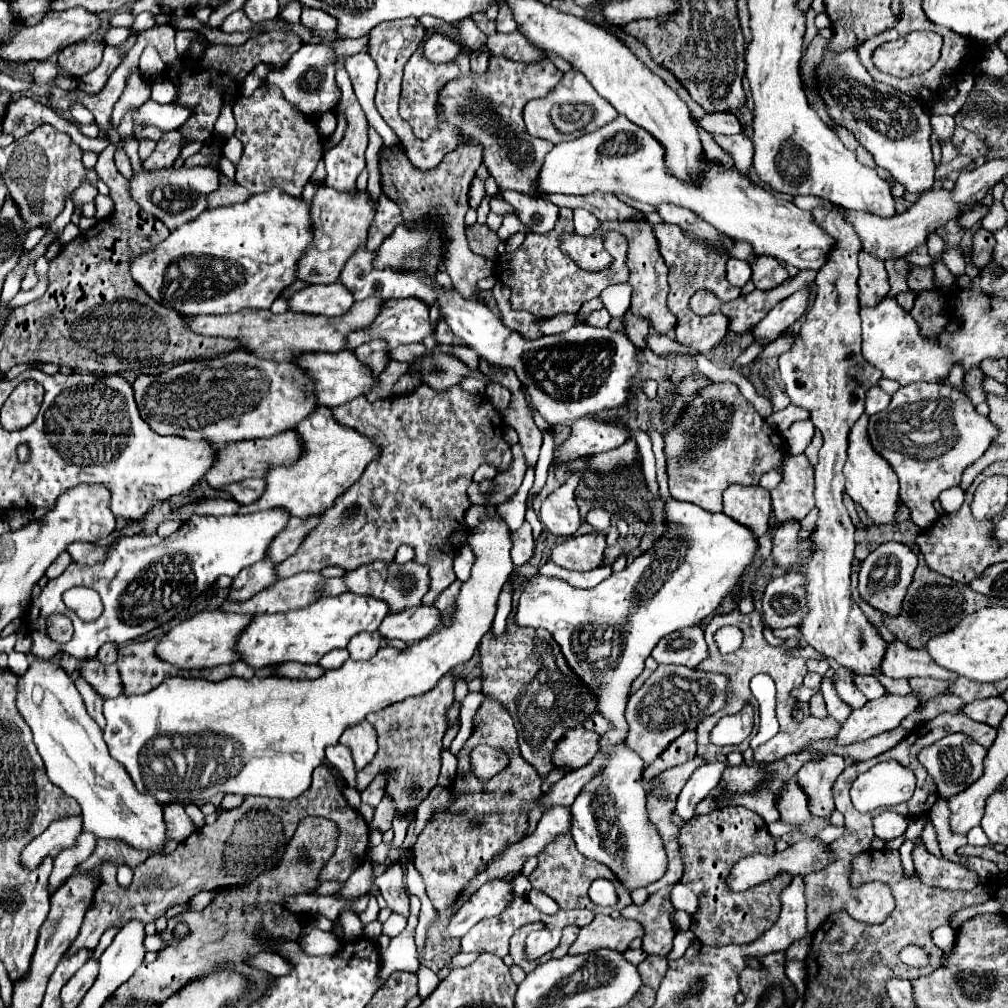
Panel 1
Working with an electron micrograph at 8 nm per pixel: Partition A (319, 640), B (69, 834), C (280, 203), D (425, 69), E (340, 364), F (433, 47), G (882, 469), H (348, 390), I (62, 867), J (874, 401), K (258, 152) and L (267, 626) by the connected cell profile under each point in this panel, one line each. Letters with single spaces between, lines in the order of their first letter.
A L
B
C
D
E H
F
G
I
J
K

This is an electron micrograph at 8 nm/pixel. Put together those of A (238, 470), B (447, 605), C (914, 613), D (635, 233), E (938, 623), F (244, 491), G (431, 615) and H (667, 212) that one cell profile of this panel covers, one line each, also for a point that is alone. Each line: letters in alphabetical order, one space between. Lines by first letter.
A
B
C E
D
F
G
H

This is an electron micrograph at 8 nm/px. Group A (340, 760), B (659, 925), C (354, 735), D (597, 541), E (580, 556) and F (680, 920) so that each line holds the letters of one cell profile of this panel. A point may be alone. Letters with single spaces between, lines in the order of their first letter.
A
B
C
D E
F

